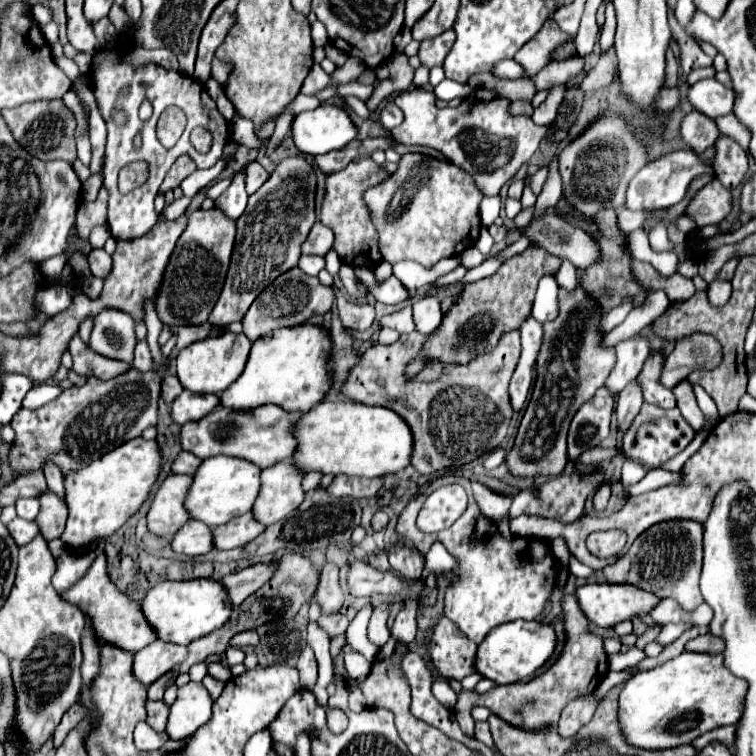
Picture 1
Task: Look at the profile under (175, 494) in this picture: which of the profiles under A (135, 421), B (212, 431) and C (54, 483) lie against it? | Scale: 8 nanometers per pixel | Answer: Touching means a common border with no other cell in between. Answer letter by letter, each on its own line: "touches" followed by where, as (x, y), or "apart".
A: apart
B: apart
C: apart

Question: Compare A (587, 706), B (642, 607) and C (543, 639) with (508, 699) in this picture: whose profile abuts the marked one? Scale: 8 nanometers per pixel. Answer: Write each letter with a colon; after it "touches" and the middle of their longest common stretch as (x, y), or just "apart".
A: touches (571, 700)
B: touches (580, 608)
C: touches (516, 682)

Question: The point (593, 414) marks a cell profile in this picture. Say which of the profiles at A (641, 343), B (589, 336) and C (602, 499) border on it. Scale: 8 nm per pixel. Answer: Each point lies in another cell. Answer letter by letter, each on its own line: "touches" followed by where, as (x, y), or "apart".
A: touches (609, 390)
B: touches (572, 419)
C: apart

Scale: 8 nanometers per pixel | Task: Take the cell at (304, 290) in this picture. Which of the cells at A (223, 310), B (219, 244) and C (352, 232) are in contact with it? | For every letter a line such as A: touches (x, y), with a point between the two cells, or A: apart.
A: touches (264, 288)
B: apart
C: apart

